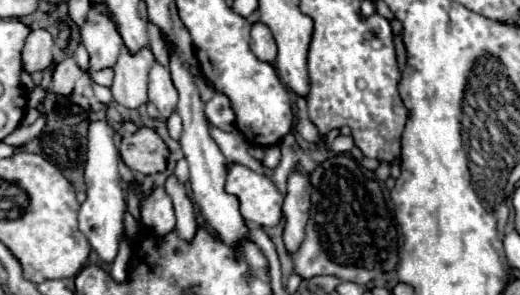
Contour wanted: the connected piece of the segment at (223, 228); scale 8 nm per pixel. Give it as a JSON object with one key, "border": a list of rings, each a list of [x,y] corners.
{"border":[[[171,53],[169,57],[169,69],[171,69],[171,77],[173,83],[179,91],[179,105],[177,105],[177,113],[183,119],[183,133],[181,133],[181,147],[185,153],[185,159],[189,163],[189,171],[191,171],[191,181],[189,181],[189,197],[191,201],[199,207],[199,213],[203,217],[203,225],[209,233],[213,233],[217,239],[221,239],[225,245],[229,245],[231,249],[239,249],[241,243],[245,243],[247,239],[251,239],[251,231],[245,223],[245,217],[239,211],[239,199],[231,193],[225,191],[225,179],[227,179],[227,159],[223,157],[221,149],[217,147],[217,143],[209,137],[209,125],[203,113],[203,101],[199,97],[199,91],[193,83],[191,73],[187,71],[187,67],[183,65],[179,53]]]}

